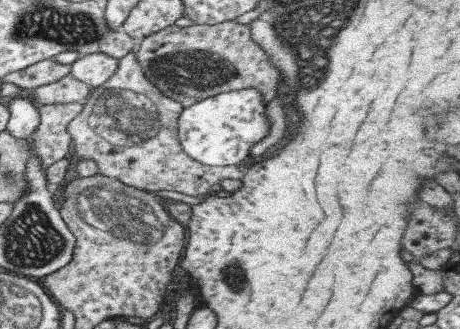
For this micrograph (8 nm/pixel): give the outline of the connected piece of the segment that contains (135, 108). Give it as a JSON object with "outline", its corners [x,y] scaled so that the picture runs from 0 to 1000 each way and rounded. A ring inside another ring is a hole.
{"outline":[[[278,158],[259,179],[248,228],[200,271],[180,334],[148,377],[157,465],[207,489],[217,529],[313,581],[361,574],[435,599],[459,587],[457,568],[483,544],[526,544],[533,502],[452,505],[400,459],[385,389],[400,325],[322,246],[293,158]]]}

